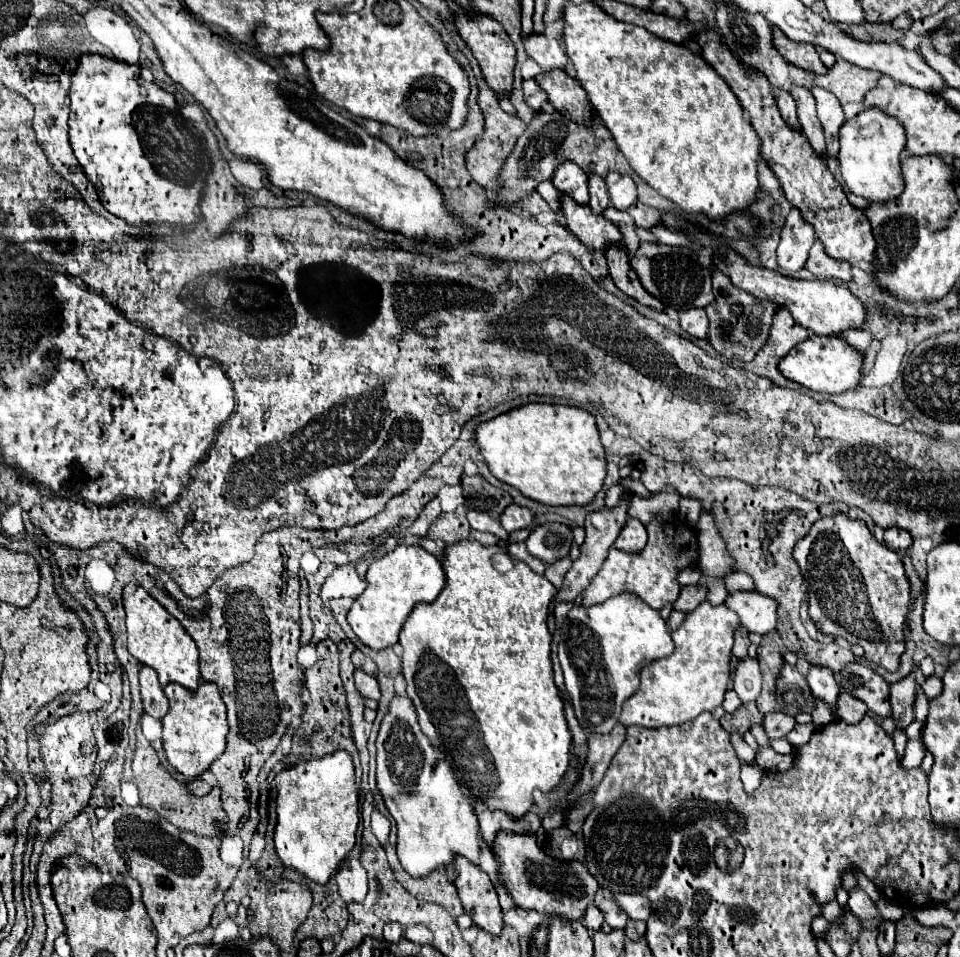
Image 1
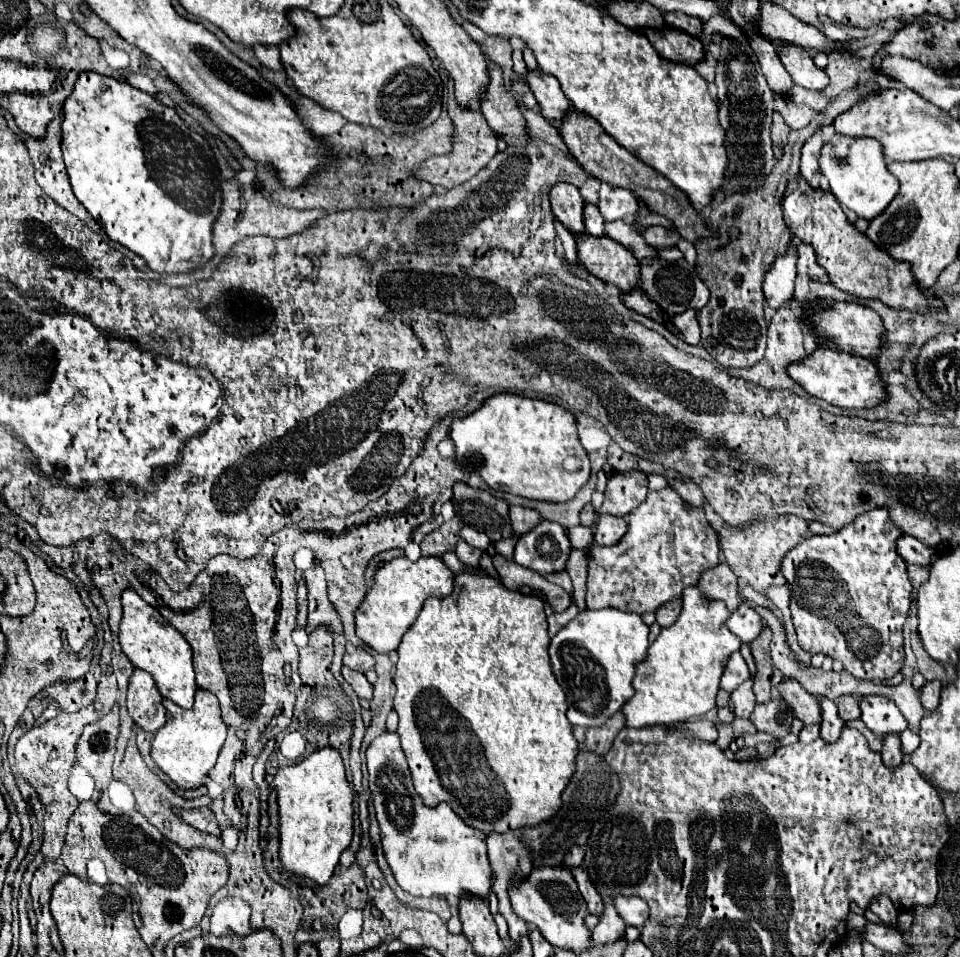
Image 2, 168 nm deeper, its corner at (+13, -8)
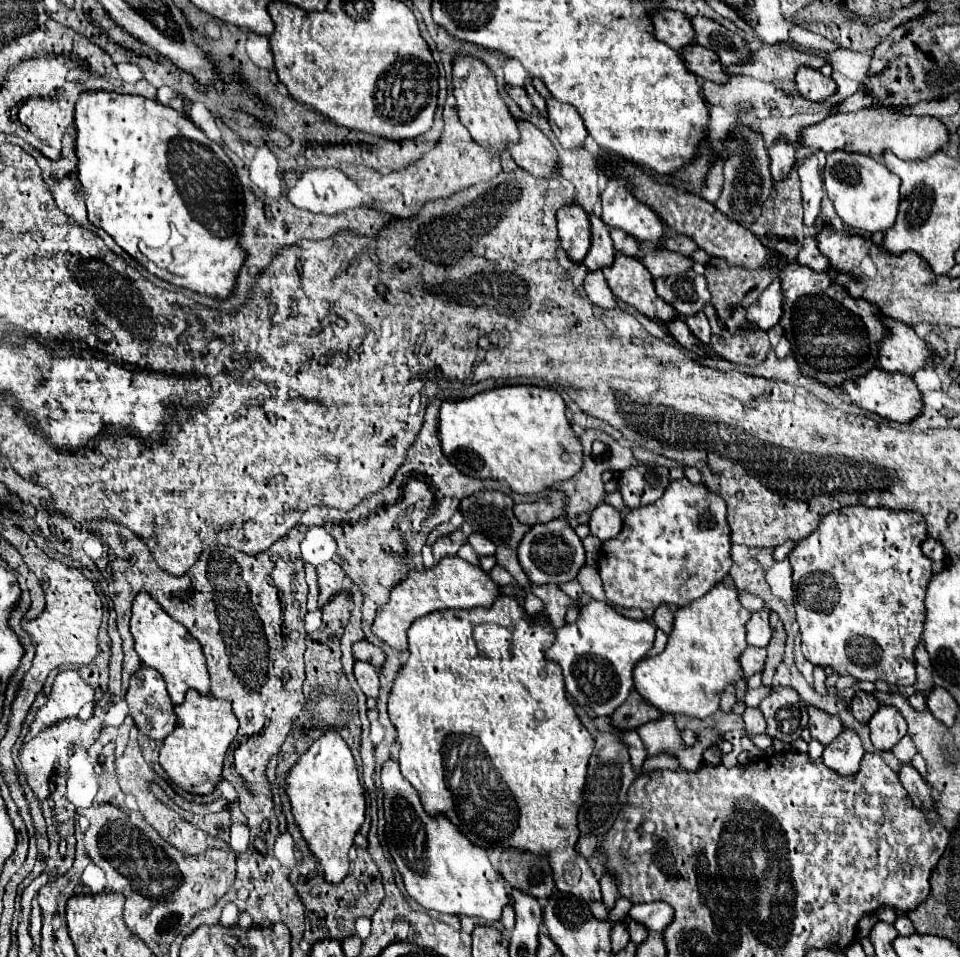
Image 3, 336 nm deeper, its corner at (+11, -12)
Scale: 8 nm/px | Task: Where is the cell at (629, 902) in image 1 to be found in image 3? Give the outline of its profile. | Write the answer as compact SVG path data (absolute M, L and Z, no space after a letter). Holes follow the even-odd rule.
M651 902L651 904L633 904L627 916L639 924L643 924L651 932L663 932L665 926L673 918L673 908L665 902Z

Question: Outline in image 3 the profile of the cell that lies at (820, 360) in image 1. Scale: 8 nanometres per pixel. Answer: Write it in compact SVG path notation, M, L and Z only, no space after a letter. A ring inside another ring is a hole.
M873 368L857 380L847 380L845 384L839 386L839 390L851 398L851 404L855 404L855 406L859 406L867 412L879 414L887 420L895 420L895 422L909 422L923 408L921 406L921 392L917 390L911 376L887 372L887 370L881 370L881 368Z

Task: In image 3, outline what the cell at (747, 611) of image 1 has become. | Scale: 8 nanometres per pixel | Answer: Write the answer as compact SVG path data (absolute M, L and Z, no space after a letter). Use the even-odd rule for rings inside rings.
M769 610L753 612L749 622L745 624L747 630L747 644L749 646L767 646L771 640L771 628L769 628Z

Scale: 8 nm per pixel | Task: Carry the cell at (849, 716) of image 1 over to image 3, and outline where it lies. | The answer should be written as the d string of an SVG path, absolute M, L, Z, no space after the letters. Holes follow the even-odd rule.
M863 690L855 692L853 700L849 702L849 710L851 710L851 714L853 714L859 722L863 722L863 724L869 722L869 718L875 714L877 708L879 708L879 704L877 704L877 700L873 698L873 694L863 692Z

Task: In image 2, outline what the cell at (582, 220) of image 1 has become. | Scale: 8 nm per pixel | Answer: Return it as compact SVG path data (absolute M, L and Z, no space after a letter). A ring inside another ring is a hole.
M577 236L577 246L579 246L579 258L581 258L581 264L597 278L601 278L603 282L607 284L613 284L617 286L621 292L631 292L639 286L639 260L629 252L625 250L619 242L603 236L601 240L593 238L593 236Z

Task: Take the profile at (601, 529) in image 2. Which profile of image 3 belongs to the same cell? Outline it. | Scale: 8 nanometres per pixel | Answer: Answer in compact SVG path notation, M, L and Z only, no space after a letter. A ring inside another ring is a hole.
M601 502L591 512L589 528L591 528L591 534L595 538L599 538L601 542L607 542L607 540L613 540L623 530L623 518L615 508Z

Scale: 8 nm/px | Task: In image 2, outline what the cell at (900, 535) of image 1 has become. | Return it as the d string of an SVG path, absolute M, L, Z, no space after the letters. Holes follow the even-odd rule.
M901 536L897 542L897 550L907 564L929 564L935 556L935 548L913 536Z

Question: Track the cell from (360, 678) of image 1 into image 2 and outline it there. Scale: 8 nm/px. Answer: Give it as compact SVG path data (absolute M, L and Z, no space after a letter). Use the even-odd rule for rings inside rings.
M343 666L341 672L343 672L343 678L353 686L353 690L357 692L359 698L367 698L367 700L373 698L373 686L367 682L367 678L365 678L363 672L351 670L351 668L347 668L347 666Z

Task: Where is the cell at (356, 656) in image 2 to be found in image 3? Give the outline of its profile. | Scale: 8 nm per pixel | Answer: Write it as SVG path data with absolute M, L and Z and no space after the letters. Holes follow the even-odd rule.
M365 640L353 644L353 656L355 656L355 660L367 660L369 664L375 664L377 668L381 668L381 664L385 660L383 650L379 650L377 646L373 646L373 644L365 642Z

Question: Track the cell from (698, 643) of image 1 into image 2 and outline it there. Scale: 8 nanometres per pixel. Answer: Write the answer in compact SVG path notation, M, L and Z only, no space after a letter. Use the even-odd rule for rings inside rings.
M685 588L679 618L673 626L661 630L649 646L645 660L635 664L635 694L621 708L629 728L643 728L657 722L687 722L715 708L725 662L741 646L741 640L725 626L727 618L729 610L721 600L705 600L699 588Z

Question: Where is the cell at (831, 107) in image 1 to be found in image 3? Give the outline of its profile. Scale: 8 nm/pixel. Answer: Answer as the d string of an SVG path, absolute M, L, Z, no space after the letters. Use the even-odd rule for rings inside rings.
M815 154L805 158L805 162L799 166L799 178L801 178L803 210L805 210L803 222L807 226L813 226L819 216L819 210L821 210L819 206L823 198L823 180L821 180L821 170Z

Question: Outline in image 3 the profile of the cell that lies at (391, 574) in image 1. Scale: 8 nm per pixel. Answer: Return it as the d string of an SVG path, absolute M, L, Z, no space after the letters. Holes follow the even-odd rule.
M453 556L453 558L441 558L431 568L415 568L407 574L403 582L393 586L391 598L387 604L383 604L373 620L373 634L381 638L385 644L389 644L395 650L407 650L407 628L415 618L421 618L435 610L447 610L447 608L475 608L475 606L489 606L497 598L497 584L485 576L485 572L477 566L467 564L465 560Z

